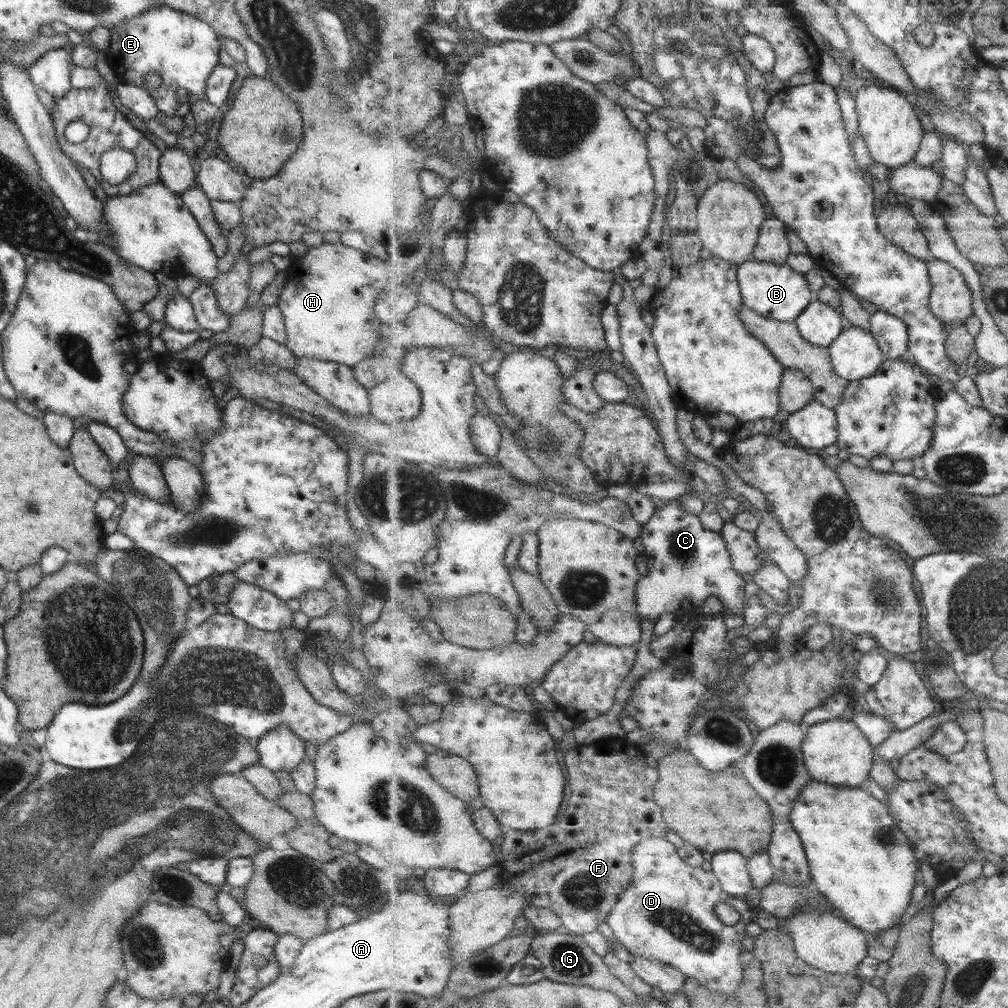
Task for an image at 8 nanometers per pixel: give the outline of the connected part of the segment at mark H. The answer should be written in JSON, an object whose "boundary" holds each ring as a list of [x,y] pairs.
{"boundary":[[[322,243],[317,247],[309,247],[305,256],[299,260],[299,264],[295,266],[295,286],[291,288],[287,284],[287,294],[285,294],[285,288],[282,288],[280,297],[276,302],[276,306],[279,307],[281,316],[283,317],[283,325],[286,334],[286,339],[282,343],[285,345],[295,357],[307,357],[317,360],[324,360],[327,362],[342,364],[348,367],[352,367],[355,363],[361,362],[366,357],[371,356],[374,352],[376,343],[380,342],[381,334],[379,332],[379,322],[376,320],[374,314],[374,307],[377,295],[385,288],[390,287],[400,277],[399,270],[394,266],[388,257],[383,256],[379,251],[371,248],[367,253],[361,252],[361,250],[355,250],[355,248],[348,248],[341,243],[326,244]]]}

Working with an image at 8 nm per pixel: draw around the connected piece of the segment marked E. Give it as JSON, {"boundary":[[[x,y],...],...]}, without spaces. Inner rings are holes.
{"boundary":[[[159,4],[120,22],[118,26],[109,28],[110,45],[106,51],[106,62],[109,68],[119,78],[120,82],[144,87],[143,77],[154,72],[159,75],[160,83],[148,89],[150,97],[153,98],[157,108],[167,116],[183,116],[191,108],[191,104],[203,100],[205,96],[205,85],[212,68],[219,63],[218,52],[222,48],[222,41],[215,34],[215,31],[202,20],[184,12],[176,11],[168,6]],[[177,90],[185,90],[187,96],[183,100],[177,98]]]}

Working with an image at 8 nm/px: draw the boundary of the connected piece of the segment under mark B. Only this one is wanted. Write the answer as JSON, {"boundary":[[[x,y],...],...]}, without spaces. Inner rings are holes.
{"boundary":[[[755,258],[741,263],[739,284],[742,288],[744,305],[765,318],[781,322],[796,322],[814,298],[806,276],[787,263],[780,265]]]}

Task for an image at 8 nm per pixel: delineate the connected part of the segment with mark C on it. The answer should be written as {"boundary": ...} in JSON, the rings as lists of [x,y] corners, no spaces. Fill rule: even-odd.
{"boundary":[[[680,499],[670,501],[663,508],[658,509],[653,518],[642,527],[643,552],[647,557],[647,573],[639,579],[636,590],[638,614],[657,623],[664,614],[671,612],[691,612],[698,609],[709,596],[716,596],[725,609],[741,610],[745,599],[745,580],[735,570],[727,541],[720,532],[708,529],[700,515],[695,516],[681,506]]]}

